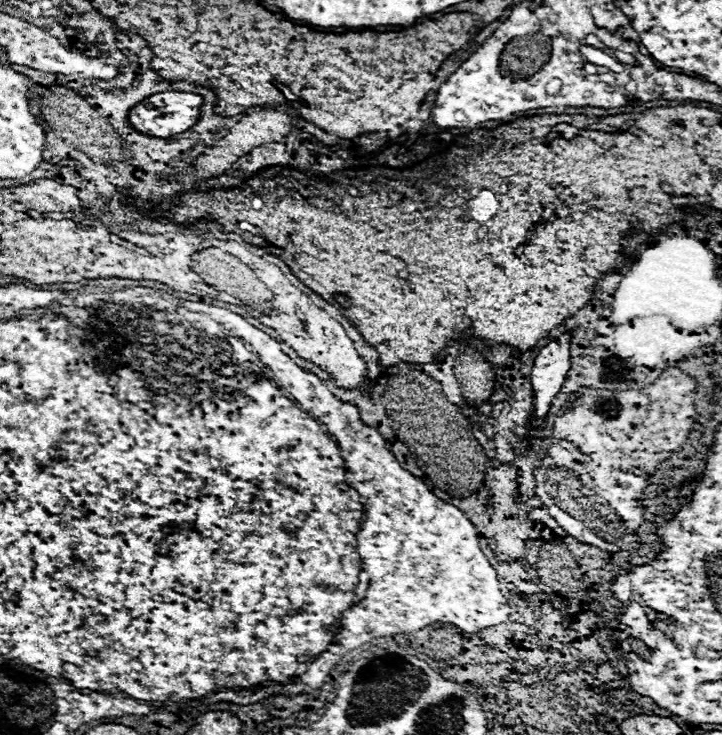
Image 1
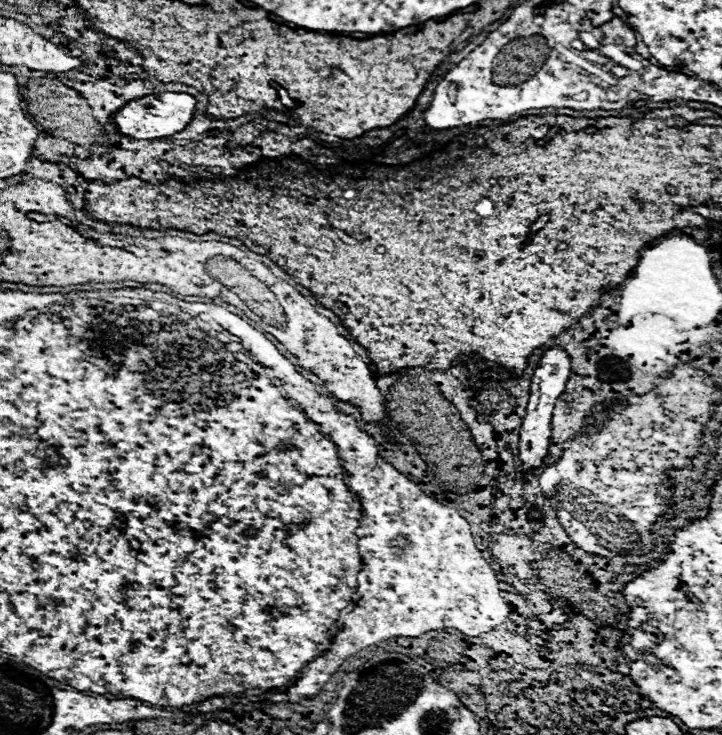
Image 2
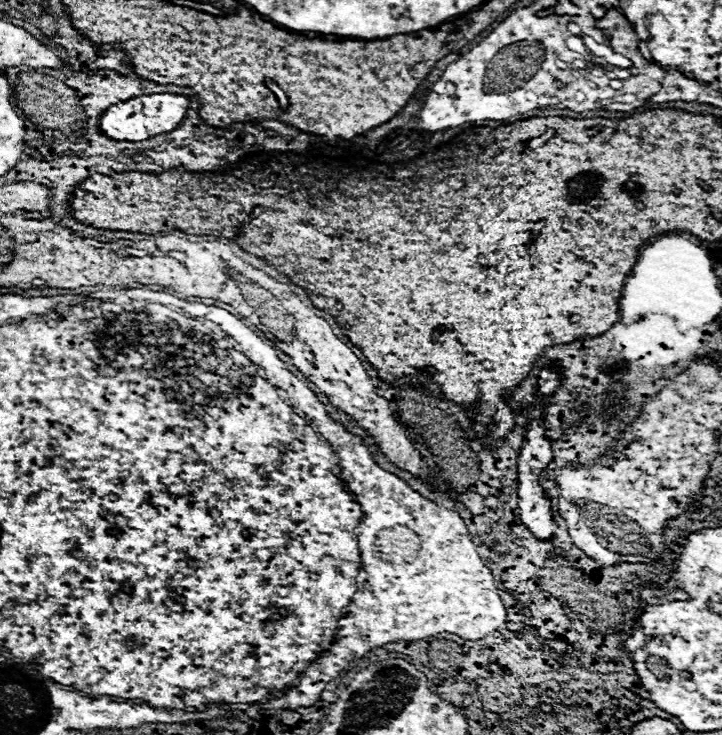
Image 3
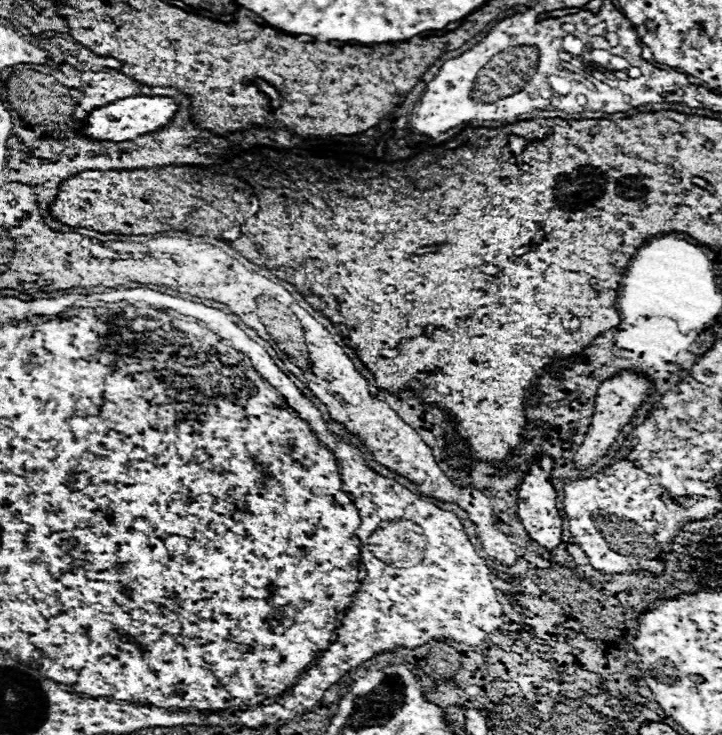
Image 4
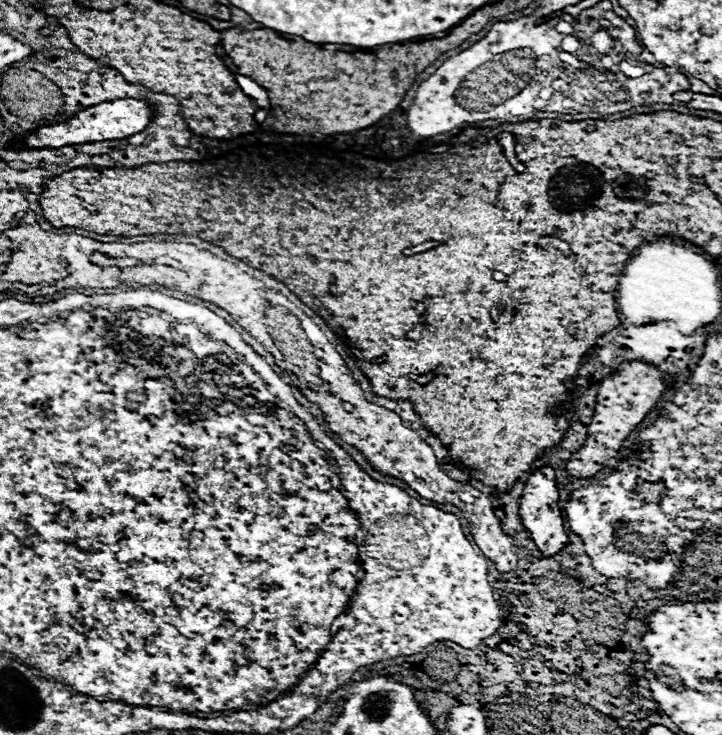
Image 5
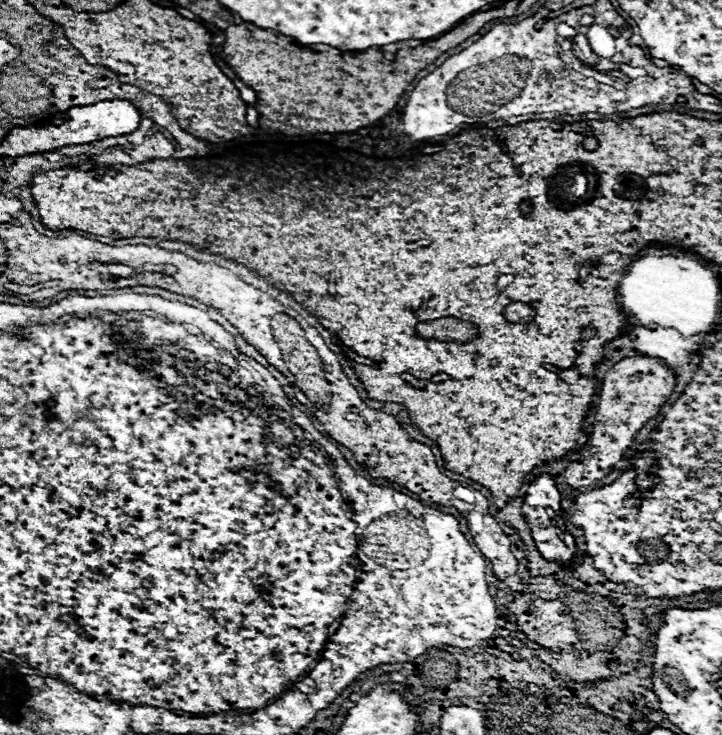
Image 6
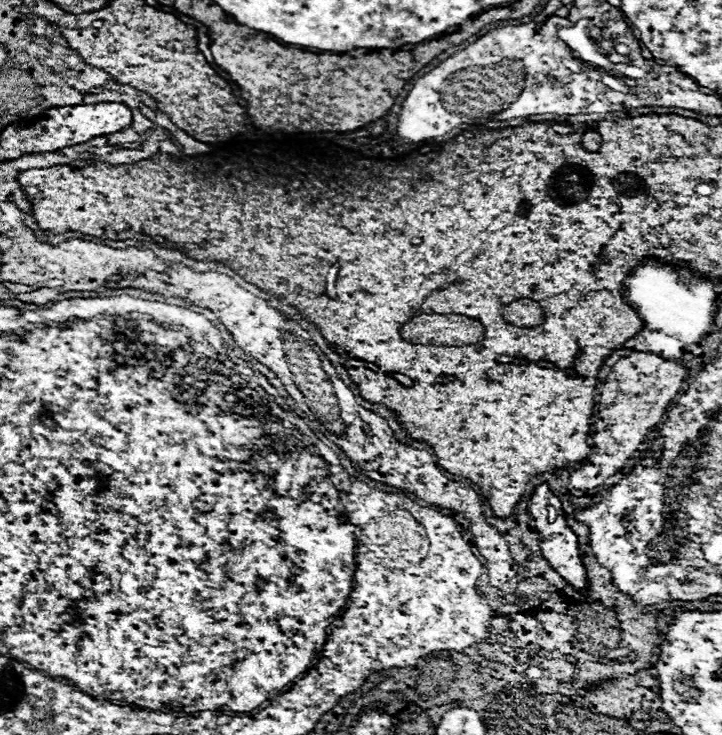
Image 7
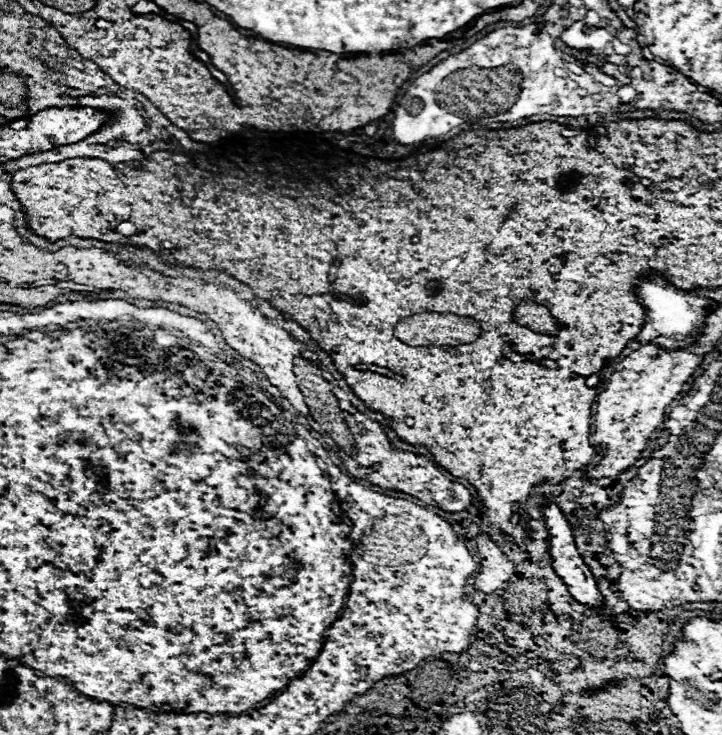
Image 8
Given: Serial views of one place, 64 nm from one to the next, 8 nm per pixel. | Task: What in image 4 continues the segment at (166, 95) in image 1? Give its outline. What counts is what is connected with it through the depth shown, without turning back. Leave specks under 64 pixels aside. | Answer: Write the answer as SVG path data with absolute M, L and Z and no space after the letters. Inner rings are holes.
M132 96L132 98L122 98L112 104L100 106L92 110L82 126L82 134L90 140L110 140L110 142L124 142L132 140L136 136L142 136L146 132L152 132L156 128L162 128L170 122L170 118L176 112L176 102L170 98L160 98L160 96Z

